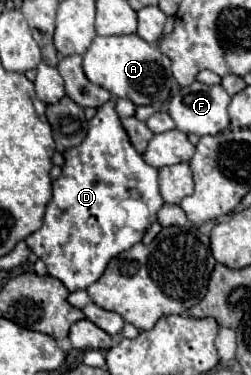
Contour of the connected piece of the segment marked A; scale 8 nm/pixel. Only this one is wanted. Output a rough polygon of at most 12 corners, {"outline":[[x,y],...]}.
{"outline":[[137,34],[97,36],[83,54],[93,84],[161,108],[169,58]]}

